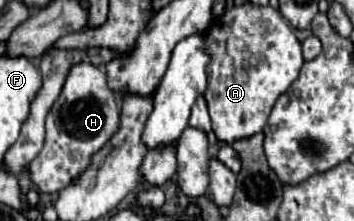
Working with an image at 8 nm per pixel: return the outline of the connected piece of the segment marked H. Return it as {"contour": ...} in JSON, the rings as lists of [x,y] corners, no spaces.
{"contour":[[[90,62],[74,64],[68,72],[58,100],[48,114],[44,148],[28,166],[32,184],[46,194],[66,188],[72,178],[88,168],[90,156],[98,152],[106,140],[112,138],[112,134],[118,130],[118,124],[118,100],[106,84],[106,74]]]}

